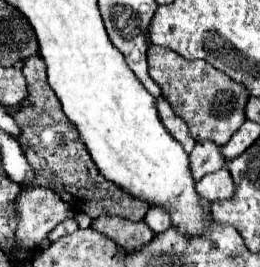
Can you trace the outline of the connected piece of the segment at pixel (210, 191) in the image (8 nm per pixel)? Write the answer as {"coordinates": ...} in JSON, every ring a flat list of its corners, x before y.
{"coordinates":[[222,167,216,173,208,173,204,175,198,183,196,183,196,191,208,199,208,201,216,201,216,199,228,199,232,197,234,191,234,181,228,173,226,167]]}

